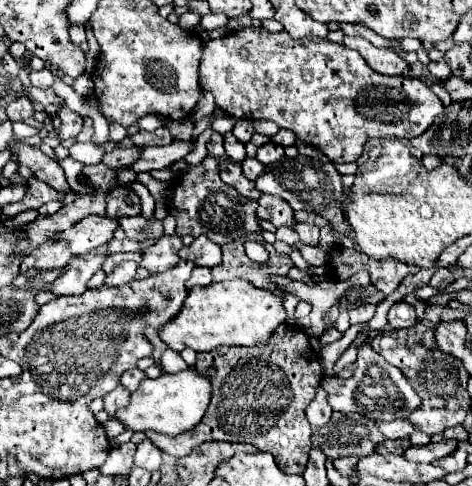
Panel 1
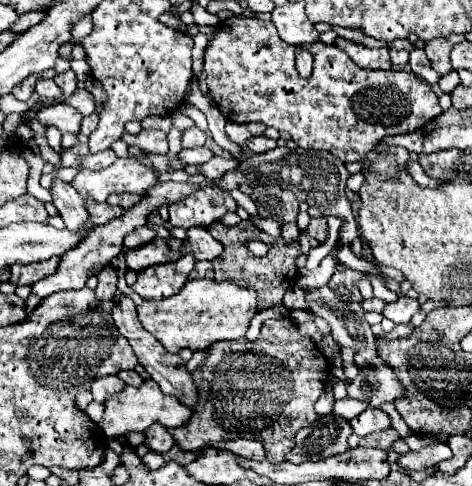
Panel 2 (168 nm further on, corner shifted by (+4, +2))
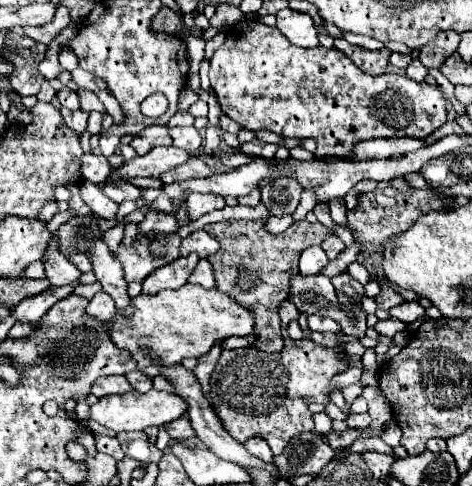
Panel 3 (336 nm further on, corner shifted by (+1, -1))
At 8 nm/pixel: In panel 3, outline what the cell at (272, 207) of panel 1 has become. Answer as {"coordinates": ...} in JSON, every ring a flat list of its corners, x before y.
{"coordinates":[[277,179,269,185,261,187,261,203,273,217,293,215,299,199,301,199,301,185,295,179]]}

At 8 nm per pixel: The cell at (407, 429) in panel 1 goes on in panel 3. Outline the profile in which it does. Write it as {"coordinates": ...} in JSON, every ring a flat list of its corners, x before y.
{"coordinates":[[359,413,359,415,349,415,347,425,353,429,367,429,371,425,371,415,369,413]]}

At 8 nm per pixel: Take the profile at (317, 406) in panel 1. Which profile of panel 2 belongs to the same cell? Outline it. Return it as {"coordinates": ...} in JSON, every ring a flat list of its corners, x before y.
{"coordinates":[[326,390,320,398,318,398,318,402,316,402,316,412,318,412,318,416,324,416,324,414,330,414,330,410,332,410,332,406,334,406,334,400,332,400,332,392,330,390]]}

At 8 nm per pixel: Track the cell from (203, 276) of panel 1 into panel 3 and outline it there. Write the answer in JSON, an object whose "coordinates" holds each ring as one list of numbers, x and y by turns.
{"coordinates":[[199,259,195,271,189,277,189,283,197,283,205,289,213,289,215,287,215,277,213,277,213,269,211,263,207,259]]}

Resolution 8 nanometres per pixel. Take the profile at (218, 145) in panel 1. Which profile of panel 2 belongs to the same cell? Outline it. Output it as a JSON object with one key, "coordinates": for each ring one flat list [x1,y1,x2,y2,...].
{"coordinates":[[196,126,182,134,182,148,196,148,202,146,204,142,206,142,206,134,200,132]]}

